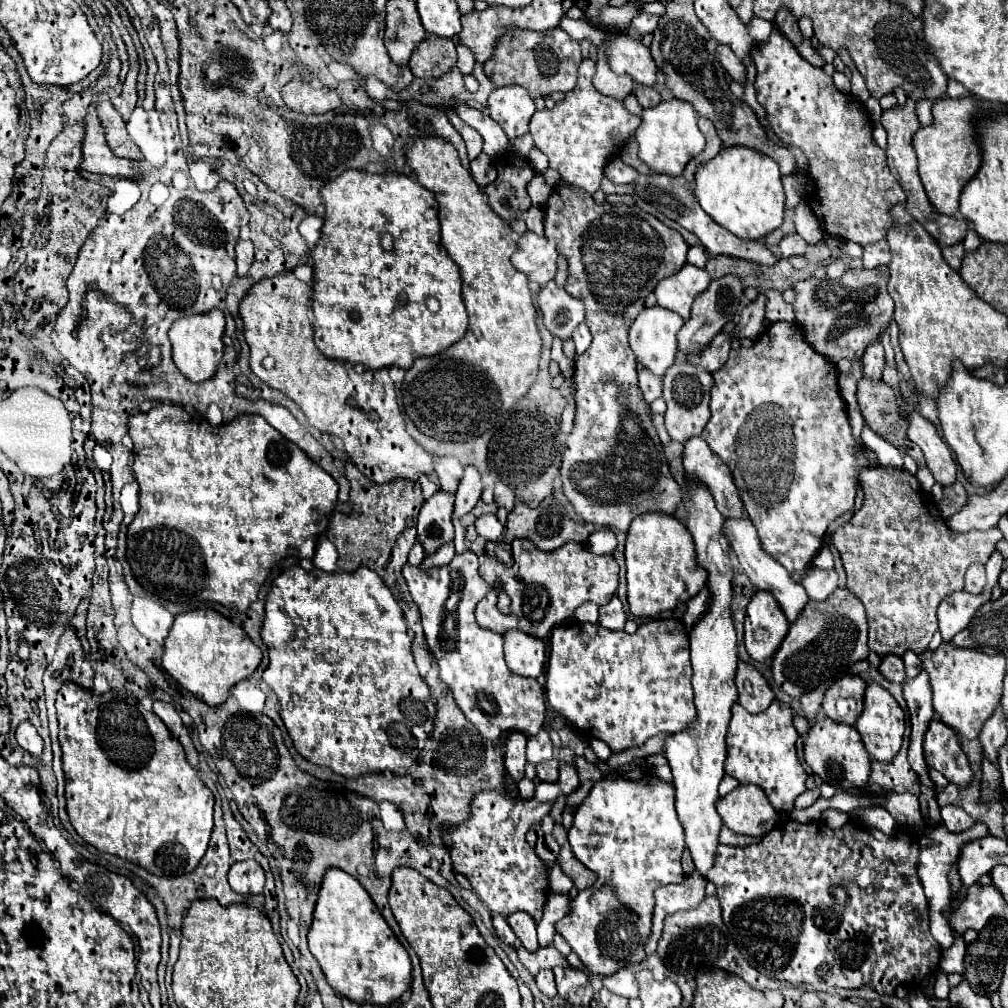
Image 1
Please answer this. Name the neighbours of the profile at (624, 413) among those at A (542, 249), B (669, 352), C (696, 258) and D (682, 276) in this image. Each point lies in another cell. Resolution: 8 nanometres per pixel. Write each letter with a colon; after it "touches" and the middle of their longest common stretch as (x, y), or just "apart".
A: touches (554, 240)
B: touches (627, 336)
C: touches (686, 254)
D: touches (669, 276)

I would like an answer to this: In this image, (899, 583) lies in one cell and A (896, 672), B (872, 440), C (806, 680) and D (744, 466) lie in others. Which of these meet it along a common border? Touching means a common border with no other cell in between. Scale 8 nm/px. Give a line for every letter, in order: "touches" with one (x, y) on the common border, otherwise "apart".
A: touches (892, 654)
B: touches (889, 466)
C: touches (865, 615)
D: touches (859, 471)

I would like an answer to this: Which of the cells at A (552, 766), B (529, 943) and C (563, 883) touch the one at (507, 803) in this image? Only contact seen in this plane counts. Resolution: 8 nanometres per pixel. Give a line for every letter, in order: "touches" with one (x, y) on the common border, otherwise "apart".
A: touches (556, 779)
B: touches (525, 913)
C: touches (548, 879)

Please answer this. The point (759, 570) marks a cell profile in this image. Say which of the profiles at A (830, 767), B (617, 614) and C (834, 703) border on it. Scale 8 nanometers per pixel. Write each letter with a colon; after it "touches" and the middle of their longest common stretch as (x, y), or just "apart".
A: apart
B: apart
C: apart

